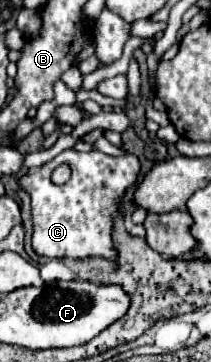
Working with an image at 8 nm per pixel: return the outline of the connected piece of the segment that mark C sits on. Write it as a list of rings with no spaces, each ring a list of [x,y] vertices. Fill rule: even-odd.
[[[63,151],[43,167],[29,171],[27,175],[21,177],[19,189],[27,191],[31,195],[31,213],[33,213],[33,251],[41,257],[51,257],[51,259],[87,259],[87,257],[103,257],[109,261],[117,261],[119,253],[113,245],[113,217],[121,209],[121,199],[125,191],[137,183],[141,171],[141,163],[135,155],[121,155],[121,157],[111,157],[101,151],[89,151],[89,153],[79,153],[79,151]],[[69,163],[73,175],[65,185],[55,185],[51,181],[51,171],[61,165]]]

